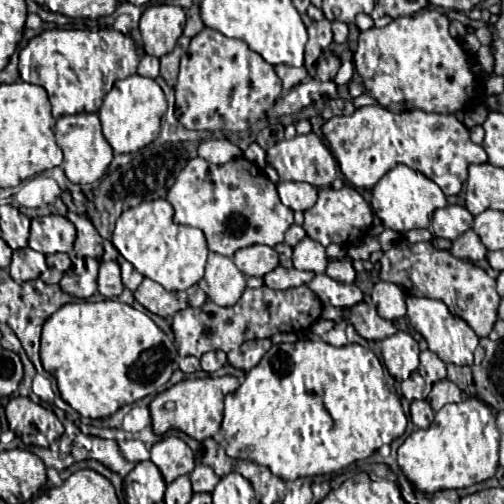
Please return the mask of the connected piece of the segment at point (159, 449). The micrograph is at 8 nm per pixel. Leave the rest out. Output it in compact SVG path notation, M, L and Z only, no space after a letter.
M162 437L150 449L150 461L160 469L166 483L172 483L180 475L192 473L196 467L192 449L180 437Z

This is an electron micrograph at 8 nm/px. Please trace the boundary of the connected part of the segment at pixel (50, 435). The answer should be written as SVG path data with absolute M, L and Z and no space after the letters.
M22 395L10 397L6 405L6 419L14 435L24 445L48 447L64 433L64 425L58 421L54 411L44 409L42 405Z

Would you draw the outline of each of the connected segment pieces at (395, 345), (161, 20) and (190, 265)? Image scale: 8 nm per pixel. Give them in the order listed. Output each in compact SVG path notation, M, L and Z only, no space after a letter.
M398 331L392 337L386 337L382 341L382 359L388 369L388 373L404 381L410 377L412 371L416 371L419 366L420 349L419 344L414 341L412 335Z
M152 5L140 17L144 49L152 57L170 53L184 29L184 9L178 5Z
M166 199L144 201L118 217L116 229L112 233L112 243L120 255L144 277L160 283L166 291L184 291L204 277L208 247L200 229L176 225L172 215L172 205Z

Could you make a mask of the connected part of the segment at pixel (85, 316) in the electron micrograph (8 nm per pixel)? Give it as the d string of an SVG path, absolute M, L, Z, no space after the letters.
M106 299L98 303L78 301L60 307L54 315L46 319L41 333L40 359L42 367L54 375L60 397L72 409L76 409L82 417L108 419L122 405L162 391L174 371L172 363L176 359L176 347L146 313L136 311L126 303L120 303L116 299Z

